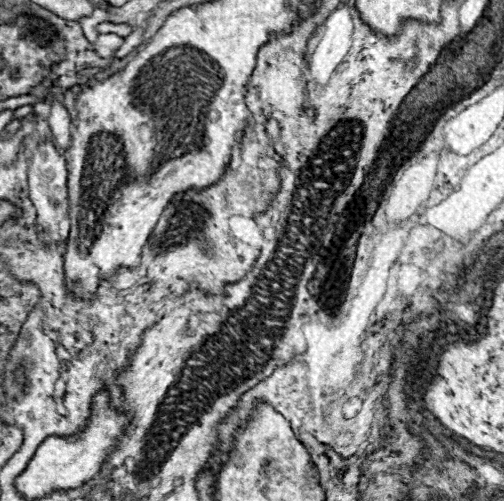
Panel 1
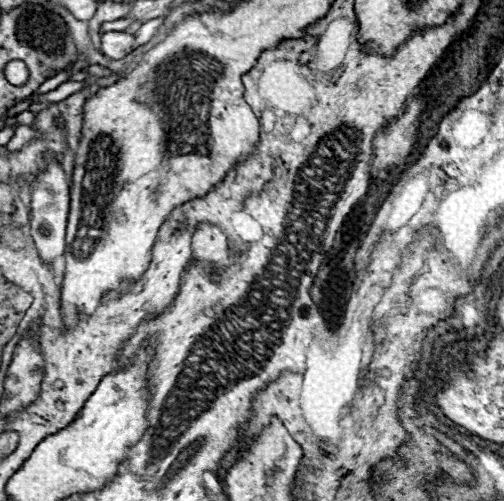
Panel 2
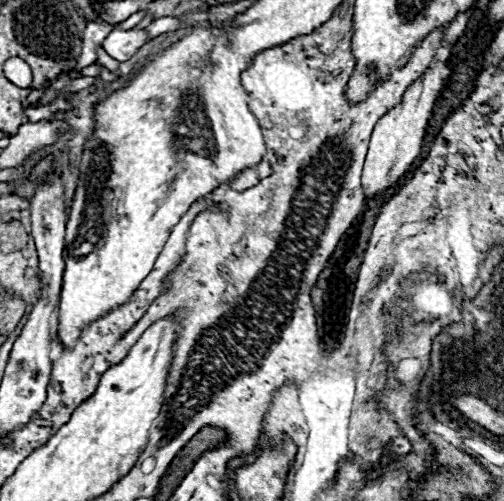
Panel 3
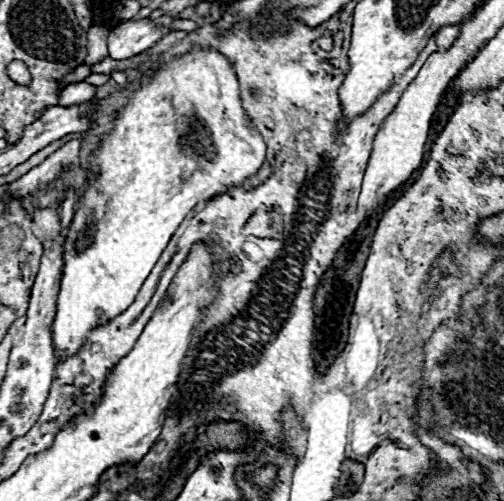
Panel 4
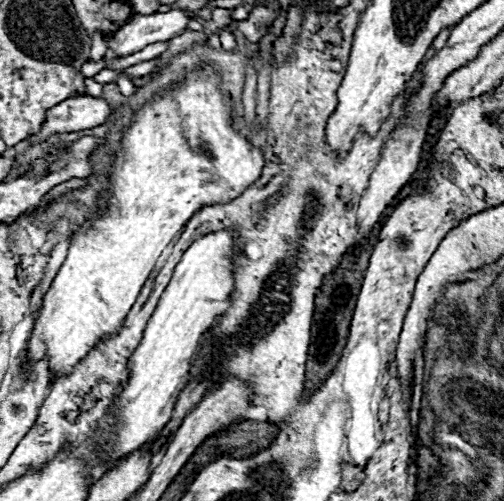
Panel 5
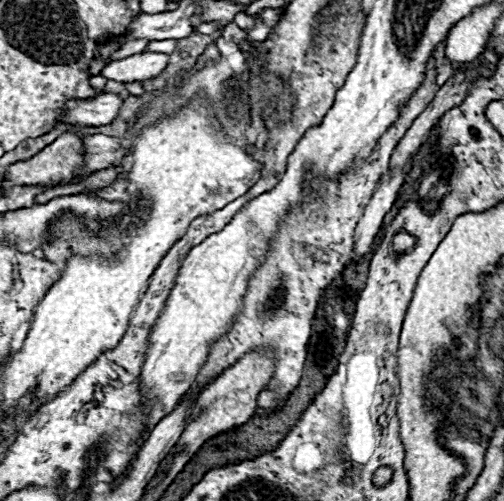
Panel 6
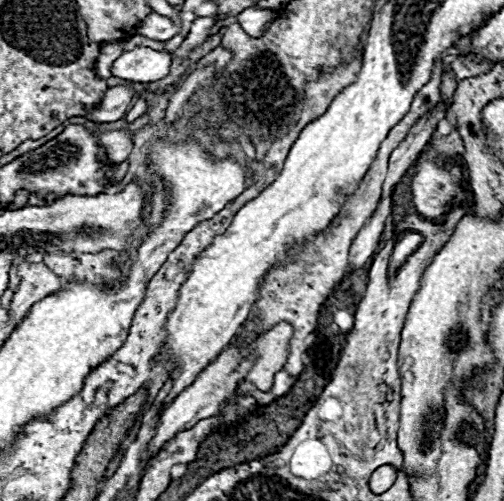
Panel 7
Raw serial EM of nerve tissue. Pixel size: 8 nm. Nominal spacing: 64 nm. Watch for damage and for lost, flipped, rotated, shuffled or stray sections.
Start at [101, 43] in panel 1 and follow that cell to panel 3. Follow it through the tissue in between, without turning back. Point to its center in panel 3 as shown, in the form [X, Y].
[121, 44]

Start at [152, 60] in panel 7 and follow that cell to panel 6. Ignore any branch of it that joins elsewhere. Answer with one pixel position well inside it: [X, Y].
[138, 68]

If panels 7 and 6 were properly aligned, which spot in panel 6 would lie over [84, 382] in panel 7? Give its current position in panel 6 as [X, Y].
[84, 382]

